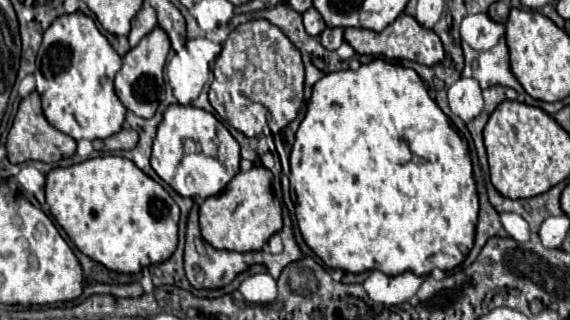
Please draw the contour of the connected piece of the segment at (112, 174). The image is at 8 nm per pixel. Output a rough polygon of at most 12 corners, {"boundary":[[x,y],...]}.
{"boundary":[[109,154],[53,168],[49,212],[137,274],[175,252],[179,206]]}

